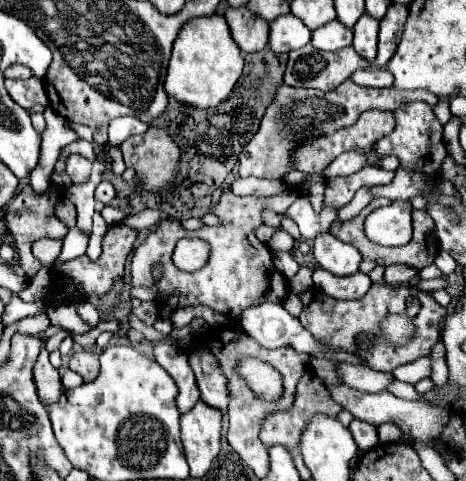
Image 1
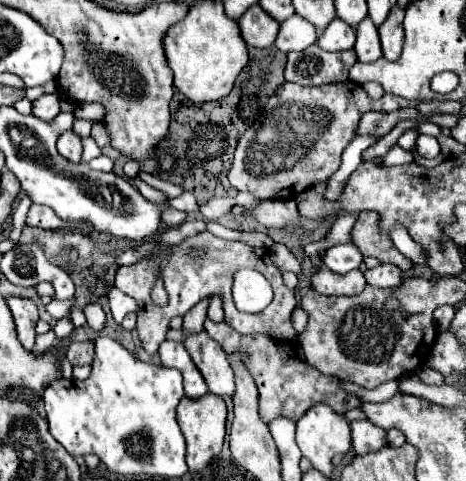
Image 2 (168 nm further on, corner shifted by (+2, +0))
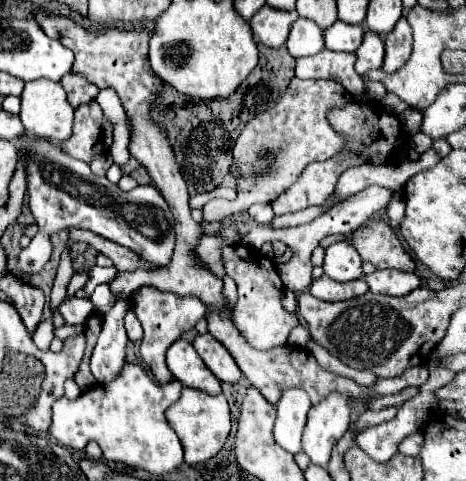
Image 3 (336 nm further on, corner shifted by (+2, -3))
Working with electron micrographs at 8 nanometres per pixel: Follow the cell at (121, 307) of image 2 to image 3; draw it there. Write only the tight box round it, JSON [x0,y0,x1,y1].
[90,284,116,314]

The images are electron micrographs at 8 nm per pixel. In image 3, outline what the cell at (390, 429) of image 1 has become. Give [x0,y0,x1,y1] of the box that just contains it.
[400,432,424,456]

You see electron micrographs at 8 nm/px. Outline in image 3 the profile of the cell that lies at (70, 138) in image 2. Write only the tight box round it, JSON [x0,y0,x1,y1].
[20,78,74,142]

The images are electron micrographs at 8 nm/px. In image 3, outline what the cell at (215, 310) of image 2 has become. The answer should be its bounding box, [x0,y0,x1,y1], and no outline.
[223,276,238,304]

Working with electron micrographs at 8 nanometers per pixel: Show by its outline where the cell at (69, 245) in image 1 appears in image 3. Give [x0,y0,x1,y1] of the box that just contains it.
[60,298,94,324]

